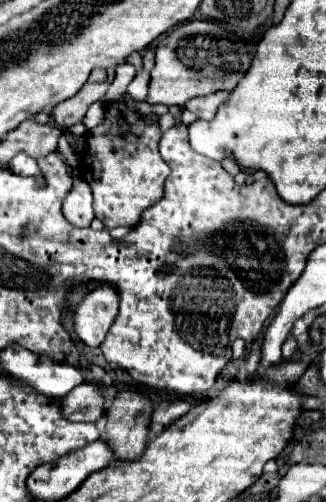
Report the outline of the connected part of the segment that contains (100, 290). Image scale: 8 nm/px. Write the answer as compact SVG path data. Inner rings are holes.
M108 283L98 285L78 303L74 315L74 327L78 337L86 345L98 347L118 315L118 305L120 305L118 291Z

